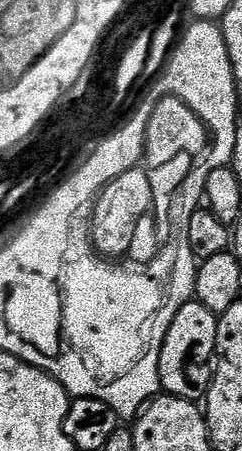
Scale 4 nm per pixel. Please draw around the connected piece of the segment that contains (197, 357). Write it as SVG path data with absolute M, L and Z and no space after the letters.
M190 301L181 306L161 346L159 377L165 395L190 401L208 396L215 374L218 322L218 316L202 303Z

